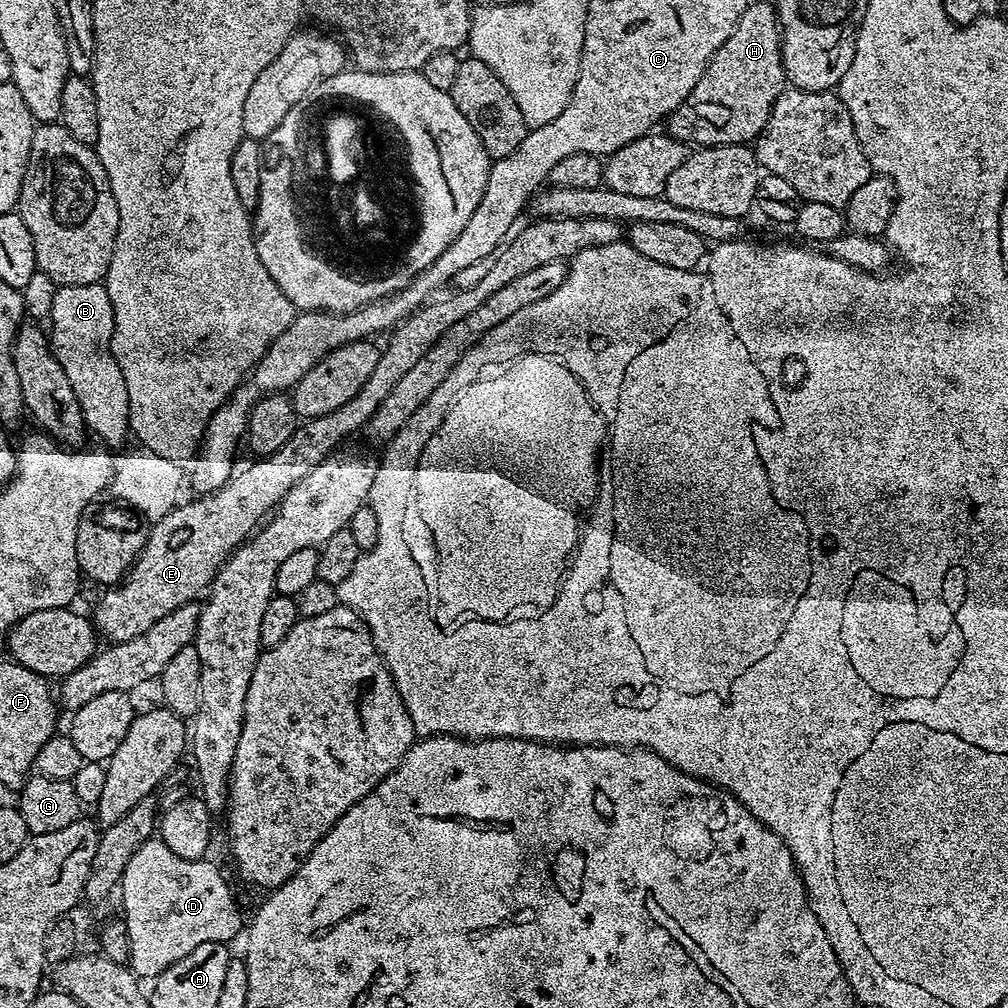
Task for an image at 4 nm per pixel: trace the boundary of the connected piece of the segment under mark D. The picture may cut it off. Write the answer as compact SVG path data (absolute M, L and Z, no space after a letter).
M159 838L146 841L142 850L130 858L119 891L124 892L122 919L130 934L130 967L137 977L161 976L178 958L186 958L190 950L202 946L202 942L228 944L239 932L241 935L246 916L244 920L227 878L210 861L178 858Z

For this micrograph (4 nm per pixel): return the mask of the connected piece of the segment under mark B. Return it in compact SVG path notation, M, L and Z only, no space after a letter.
M103 283L57 287L51 324L52 352L58 358L58 366L66 370L66 378L70 378L78 406L82 406L85 429L96 432L104 443L101 445L117 450L124 444L124 435L127 437L130 432L130 394L126 394L126 378L122 378L112 353L114 310L107 287Z

